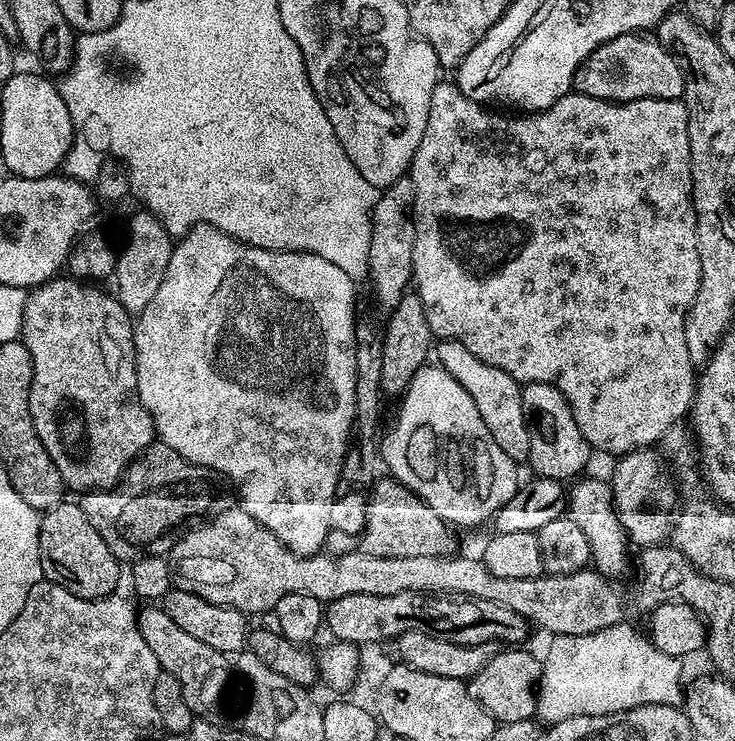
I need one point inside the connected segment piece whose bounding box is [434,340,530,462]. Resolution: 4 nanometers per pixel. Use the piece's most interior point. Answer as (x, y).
(498, 397)

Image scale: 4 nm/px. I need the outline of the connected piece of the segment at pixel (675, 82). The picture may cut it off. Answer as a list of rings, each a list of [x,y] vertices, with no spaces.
[[[627,32],[618,38],[610,38],[610,42],[598,46],[598,50],[594,50],[590,58],[582,62],[582,66],[576,71],[574,88],[583,96],[610,100],[614,104],[628,104],[632,100],[645,100],[646,98],[679,100],[684,95],[684,72],[678,66],[676,59],[660,45],[655,35]]]

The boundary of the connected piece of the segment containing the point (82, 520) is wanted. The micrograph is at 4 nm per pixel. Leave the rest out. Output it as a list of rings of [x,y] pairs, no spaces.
[[[61,502],[40,517],[40,561],[44,571],[44,580],[50,584],[70,590],[78,598],[102,600],[113,595],[120,584],[121,561],[110,554],[110,546],[102,542],[102,534],[90,526],[90,518],[80,509],[79,503]]]

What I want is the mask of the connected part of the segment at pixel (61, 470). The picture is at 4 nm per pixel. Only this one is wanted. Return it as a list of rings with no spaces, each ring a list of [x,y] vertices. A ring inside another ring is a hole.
[[[64,274],[57,275],[29,291],[20,327],[20,339],[24,341],[26,350],[30,350],[30,362],[34,362],[30,382],[30,418],[34,422],[34,430],[38,434],[42,446],[46,446],[46,454],[50,454],[54,466],[58,466],[58,474],[62,474],[65,485],[69,489],[77,488],[77,493],[80,494],[102,488],[112,488],[118,484],[129,465],[157,439],[154,422],[150,418],[146,406],[142,406],[136,389],[136,351],[132,337],[134,324],[130,319],[130,313],[120,305],[120,301],[116,299],[115,295],[108,293],[107,296],[100,288],[103,287],[93,286],[91,283],[81,282],[79,279],[69,278]]]

